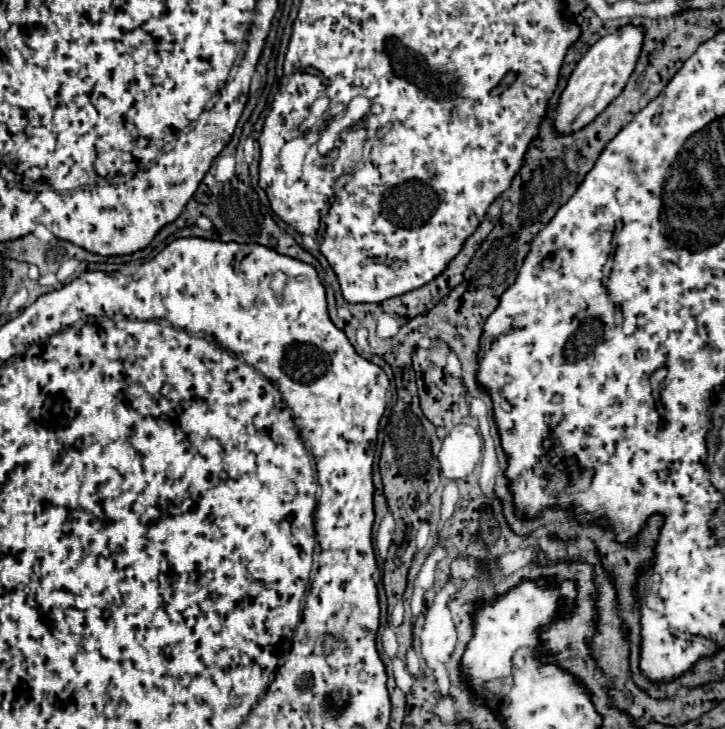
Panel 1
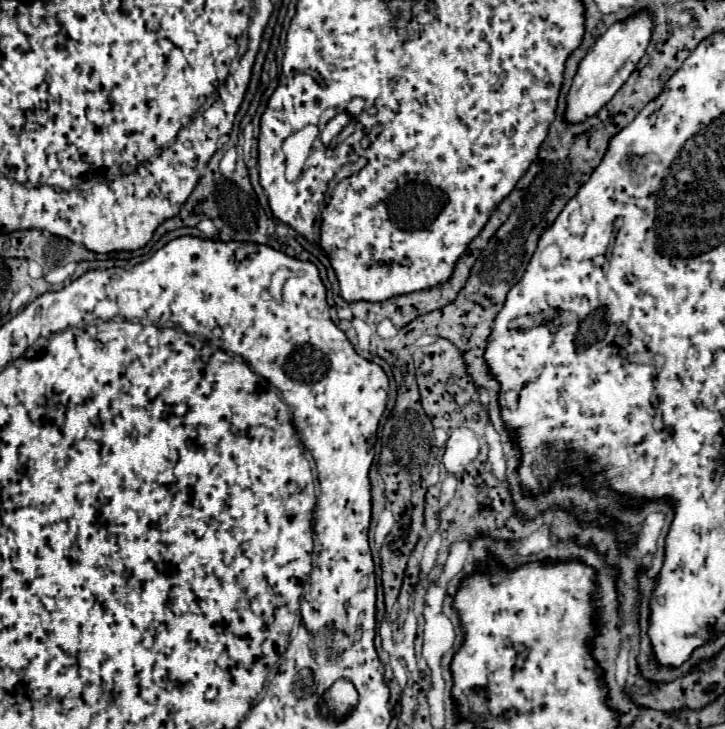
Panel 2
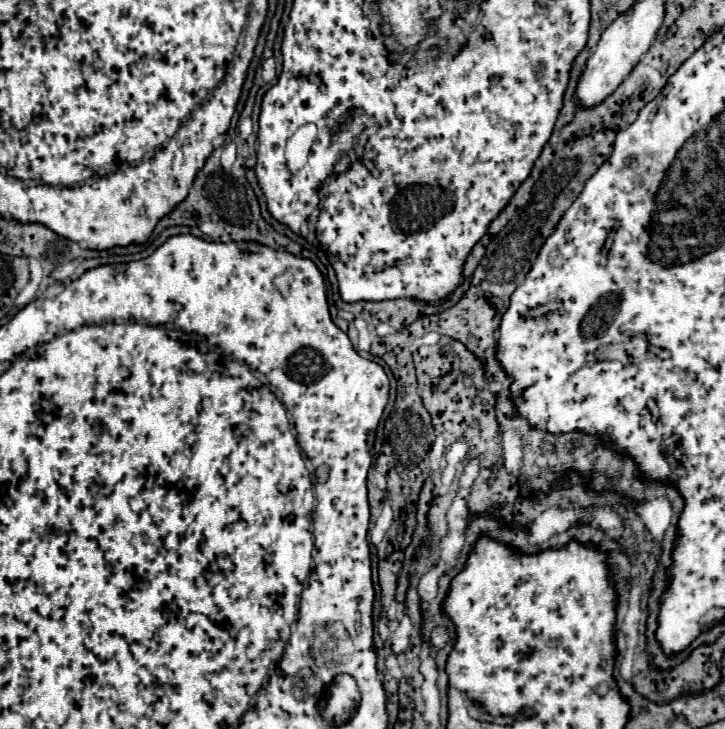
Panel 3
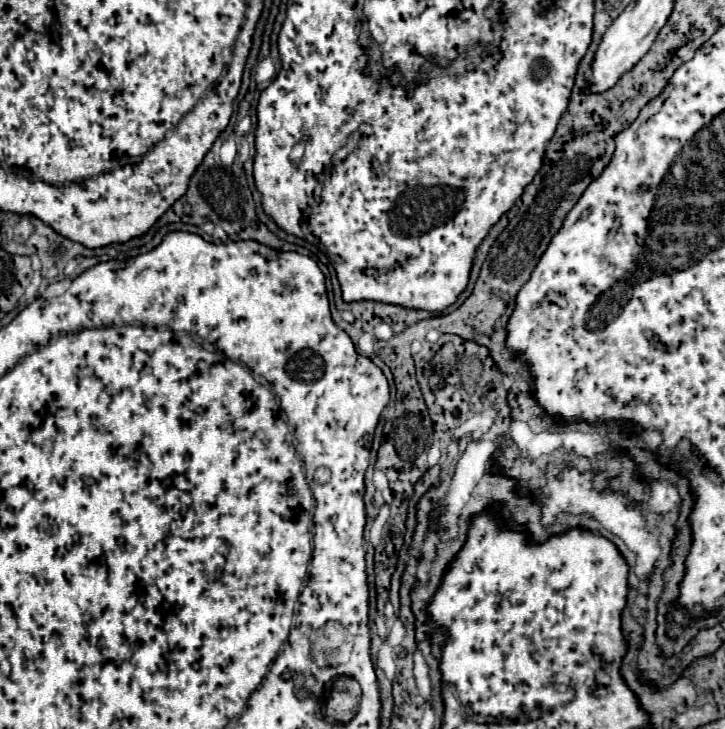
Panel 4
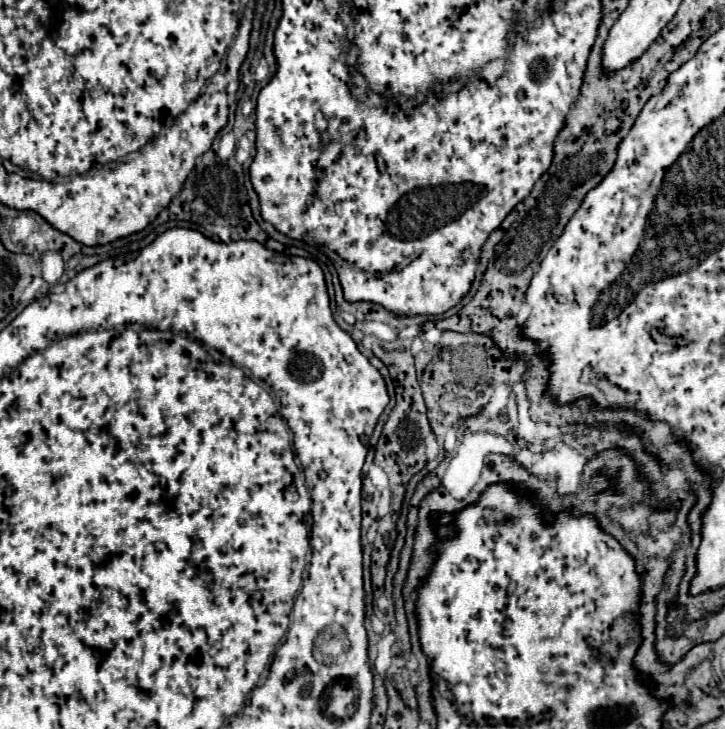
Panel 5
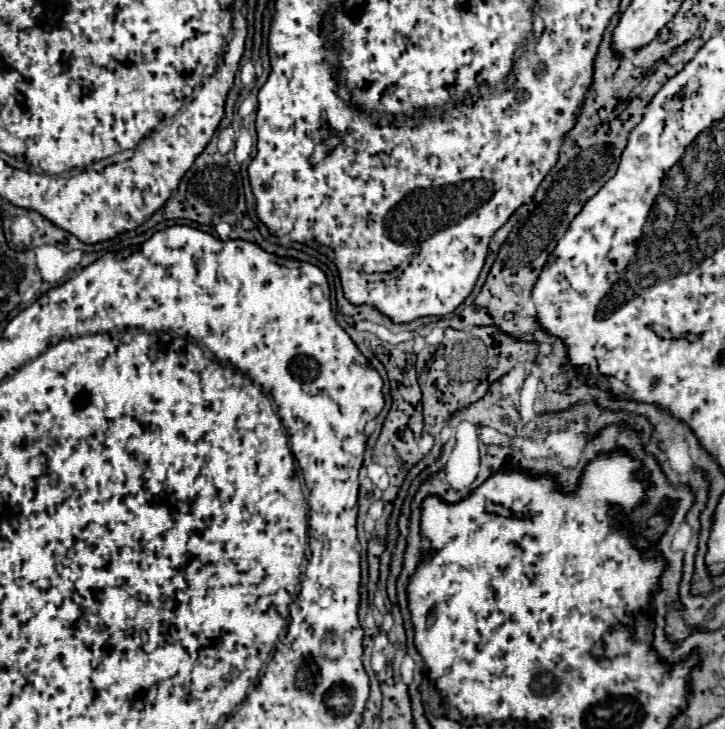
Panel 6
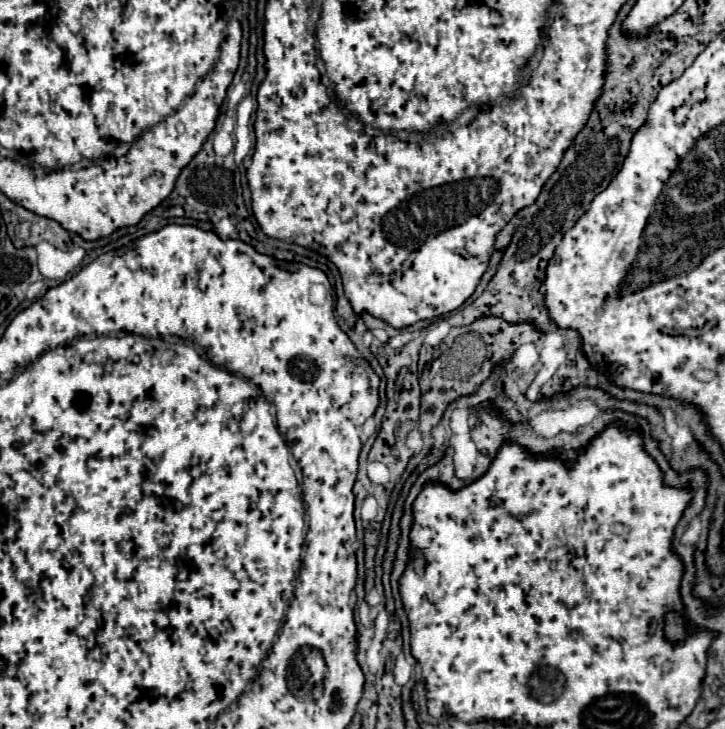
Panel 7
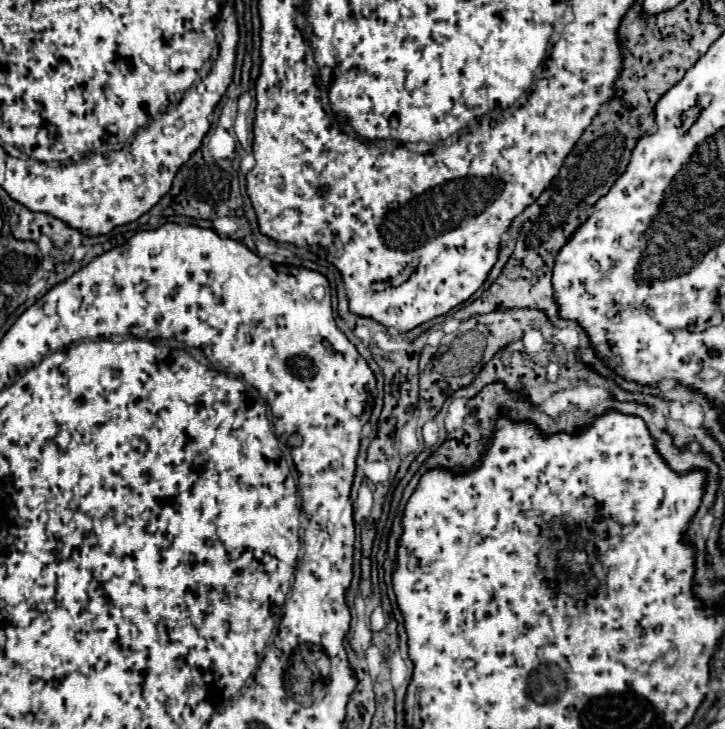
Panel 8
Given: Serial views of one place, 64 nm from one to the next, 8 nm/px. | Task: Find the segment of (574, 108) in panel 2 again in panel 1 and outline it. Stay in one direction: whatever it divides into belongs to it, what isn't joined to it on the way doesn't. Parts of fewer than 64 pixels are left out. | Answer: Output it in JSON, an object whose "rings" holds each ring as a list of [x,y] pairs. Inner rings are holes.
{"rings":[[[622,26],[612,34],[606,34],[604,38],[600,38],[584,56],[582,60],[576,64],[566,90],[560,96],[560,106],[556,110],[556,130],[560,134],[568,134],[568,132],[576,132],[580,128],[584,128],[586,124],[590,124],[622,90],[624,84],[628,82],[640,50],[642,50],[642,42],[644,42],[644,28],[642,26]]]}

